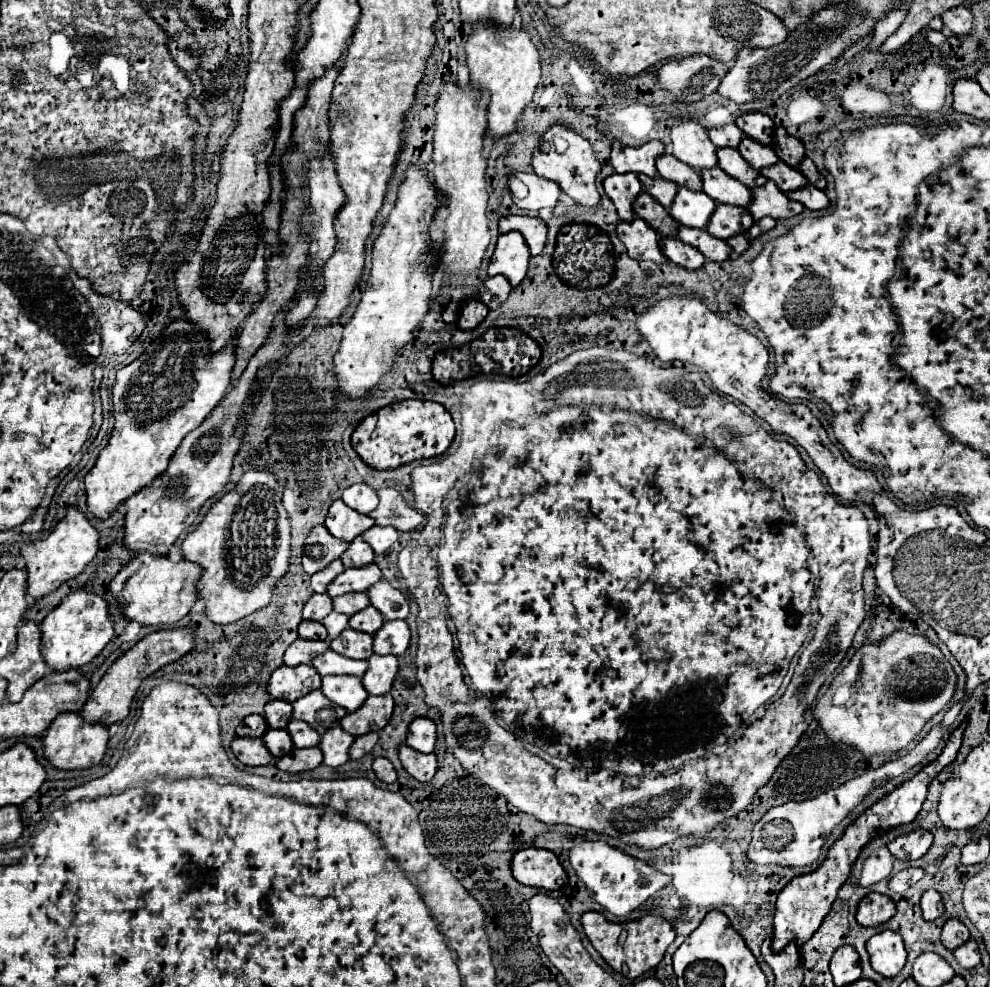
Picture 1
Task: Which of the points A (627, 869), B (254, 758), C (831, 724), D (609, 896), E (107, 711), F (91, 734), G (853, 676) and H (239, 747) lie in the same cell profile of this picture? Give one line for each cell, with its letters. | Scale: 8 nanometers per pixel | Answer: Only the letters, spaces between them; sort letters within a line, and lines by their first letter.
A D
B H
C G
E
F

